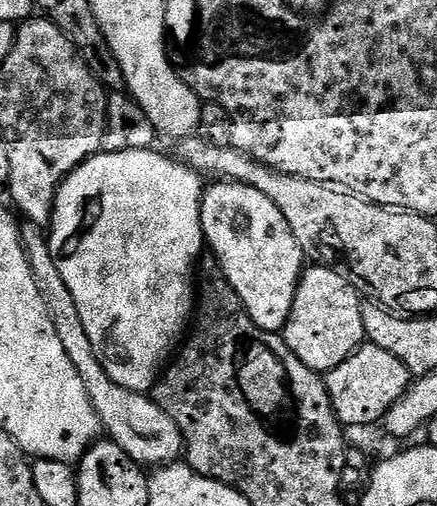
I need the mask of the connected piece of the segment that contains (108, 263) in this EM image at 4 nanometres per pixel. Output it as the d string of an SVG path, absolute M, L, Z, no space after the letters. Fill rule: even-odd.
M151 147L124 150L122 153L101 151L96 156L89 156L80 167L72 170L72 174L68 174L68 178L58 187L54 203L54 217L48 225L48 243L54 255L54 261L57 268L60 269L64 283L68 285L72 299L76 302L80 319L84 322L84 330L88 334L88 339L92 341L92 350L96 350L96 358L100 358L104 370L108 370L108 378L112 378L112 382L133 392L143 394L149 393L157 384L168 361L175 355L180 341L187 335L188 325L192 320L192 285L196 280L195 269L199 267L200 257L204 252L204 237L202 235L203 177L199 173L193 172L187 164L180 164L177 159L171 158L169 155L166 157L164 153L156 151Z

